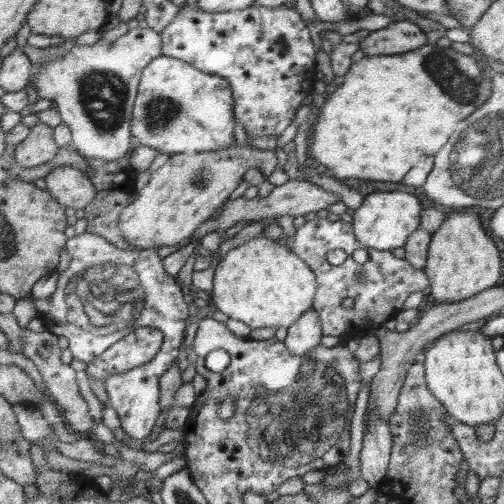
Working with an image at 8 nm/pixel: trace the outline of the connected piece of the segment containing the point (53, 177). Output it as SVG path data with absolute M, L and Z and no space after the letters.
M59 166L44 178L46 189L61 204L84 209L97 196L97 188L89 176L71 166Z

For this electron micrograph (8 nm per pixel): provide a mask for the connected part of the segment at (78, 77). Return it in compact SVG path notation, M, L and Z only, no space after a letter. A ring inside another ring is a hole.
M141 24L129 29L125 36L113 42L100 39L90 46L74 45L66 55L46 62L40 71L33 71L28 85L36 87L37 99L47 98L50 102L57 103L62 123L71 128L72 146L83 158L115 162L114 160L129 155L129 152L134 152L134 146L137 144L132 134L132 120L141 77L144 68L161 55L163 55L162 33Z

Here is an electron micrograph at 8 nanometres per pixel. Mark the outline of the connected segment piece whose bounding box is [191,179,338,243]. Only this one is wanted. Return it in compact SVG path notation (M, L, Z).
M288 180L281 186L275 186L274 189L264 197L253 197L245 199L245 197L237 197L233 200L225 201L220 206L218 214L215 217L209 217L204 223L201 223L192 234L192 241L197 242L204 235L210 232L221 232L226 230L237 222L252 222L252 220L259 220L261 218L276 218L280 216L304 216L308 212L317 212L327 208L330 204L338 201L336 194L327 192L311 182L303 180Z

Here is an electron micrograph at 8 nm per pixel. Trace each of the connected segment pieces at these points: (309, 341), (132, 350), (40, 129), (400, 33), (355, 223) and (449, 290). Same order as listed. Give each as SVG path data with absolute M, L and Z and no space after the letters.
M309 307L286 328L286 336L282 343L294 358L301 357L310 348L320 344L321 336L319 317L312 307Z
M141 327L116 342L111 349L87 364L88 378L105 379L112 374L133 371L157 356L164 343L164 334L155 327Z
M37 123L31 127L31 136L16 146L16 164L23 168L35 168L53 160L59 150L54 129L47 124Z
M391 21L385 28L369 31L358 41L364 56L394 55L427 44L421 29L409 21Z
M377 191L363 193L363 200L353 210L350 225L353 237L365 248L374 250L387 250L403 248L407 236L419 227L420 210L423 208L420 200L413 194L401 191Z
M449 213L430 235L426 263L422 271L428 280L426 297L437 303L450 303L469 298L491 288L501 276L500 252L485 235L475 213Z

